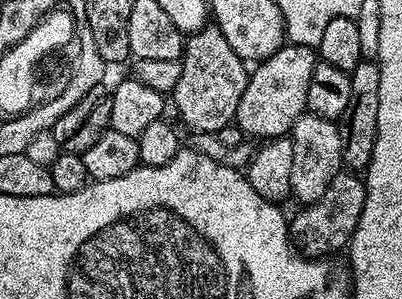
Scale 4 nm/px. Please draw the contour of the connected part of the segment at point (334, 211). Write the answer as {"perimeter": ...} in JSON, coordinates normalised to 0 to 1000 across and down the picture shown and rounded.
{"perimeter":[[[848,569],[823,609],[808,649],[776,682],[746,692],[746,709],[721,726],[719,773],[731,826],[766,863],[813,863],[823,843],[843,843],[866,826],[873,786],[888,769],[888,742],[898,742],[898,716],[908,702],[908,649],[913,622],[900,585],[873,569]]]}

